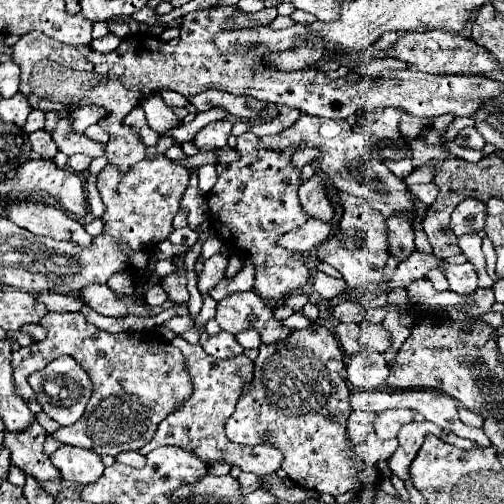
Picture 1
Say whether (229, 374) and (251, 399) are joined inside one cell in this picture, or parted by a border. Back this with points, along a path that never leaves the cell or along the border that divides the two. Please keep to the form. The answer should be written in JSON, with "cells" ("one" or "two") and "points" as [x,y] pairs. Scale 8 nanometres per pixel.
{"cells":"two","points":[[254,363],[253,382],[245,387],[245,392],[237,403],[236,411],[225,423],[225,429]]}

